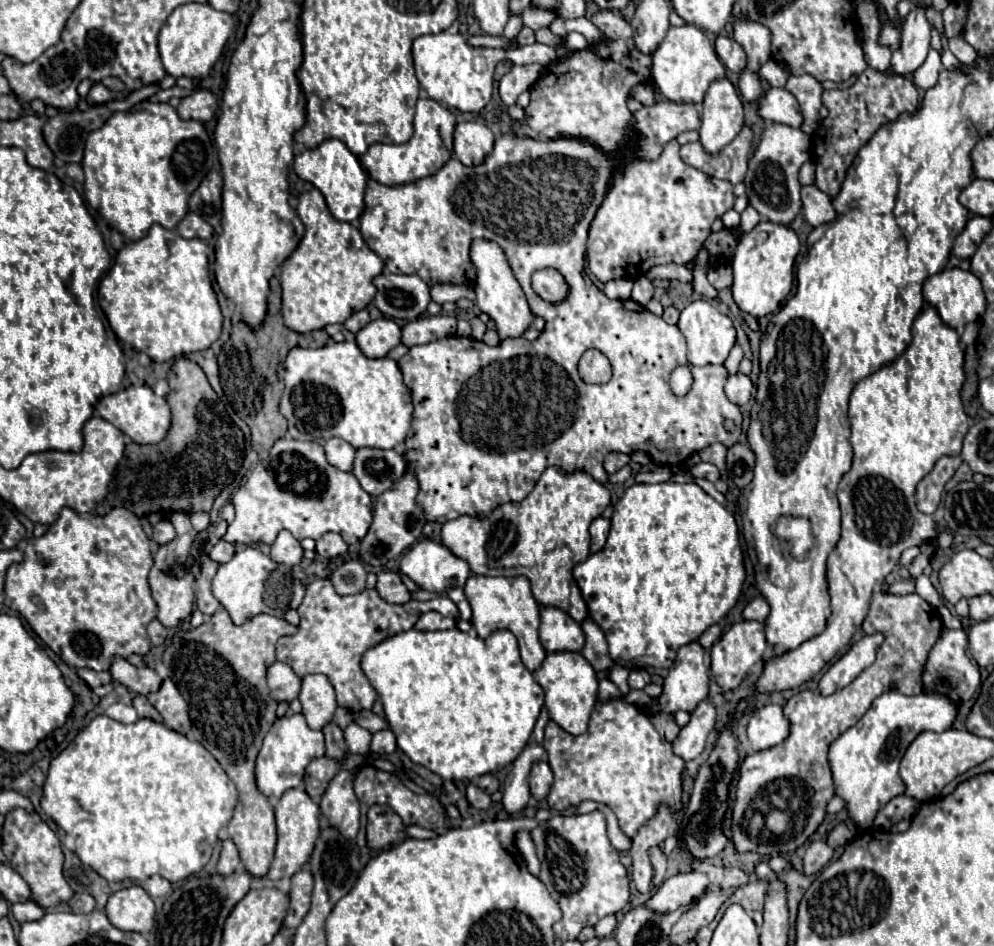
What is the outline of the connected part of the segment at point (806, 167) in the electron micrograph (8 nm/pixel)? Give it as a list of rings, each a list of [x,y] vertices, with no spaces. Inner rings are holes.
[[[807,161],[799,171],[799,182],[802,186],[814,184],[815,181],[815,164]]]

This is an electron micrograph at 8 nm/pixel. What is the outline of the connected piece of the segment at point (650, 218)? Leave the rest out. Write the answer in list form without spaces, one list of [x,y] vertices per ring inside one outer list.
[[[668,144],[656,162],[630,160],[624,170],[618,170],[612,178],[612,188],[608,188],[604,204],[600,206],[588,234],[588,268],[598,276],[600,282],[608,282],[624,276],[636,280],[658,264],[686,264],[702,248],[704,238],[710,234],[712,222],[722,216],[734,204],[734,186],[726,180],[710,178],[702,170],[696,170],[680,160],[678,144]]]

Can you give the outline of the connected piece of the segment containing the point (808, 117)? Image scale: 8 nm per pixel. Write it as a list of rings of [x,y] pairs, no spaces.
[[[802,74],[802,76],[788,76],[784,90],[788,90],[790,94],[794,94],[794,98],[798,100],[802,114],[804,114],[804,126],[802,130],[806,134],[812,134],[818,124],[820,124],[820,116],[818,110],[822,108],[822,84],[812,76],[812,74]]]

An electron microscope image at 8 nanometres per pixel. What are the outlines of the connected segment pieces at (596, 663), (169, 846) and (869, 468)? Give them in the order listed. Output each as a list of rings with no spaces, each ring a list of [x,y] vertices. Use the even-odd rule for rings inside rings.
[[[586,618],[582,622],[582,630],[586,636],[582,656],[596,668],[596,672],[612,668],[612,658],[608,656],[608,646],[606,646],[604,632],[600,630],[600,626],[592,618]]]
[[[96,716],[70,744],[66,750],[62,750],[52,762],[50,762],[50,772],[44,783],[44,794],[42,794],[42,809],[47,816],[45,821],[49,827],[56,832],[63,847],[72,850],[72,836],[76,840],[76,854],[78,858],[88,864],[92,870],[96,870],[102,878],[106,878],[108,882],[118,882],[118,880],[126,880],[126,878],[136,878],[136,880],[146,880],[154,874],[160,874],[162,878],[170,880],[170,882],[180,882],[184,878],[188,878],[190,874],[200,872],[210,856],[212,850],[218,842],[218,832],[220,828],[224,828],[228,824],[228,820],[232,818],[232,812],[238,804],[238,792],[236,786],[232,784],[232,780],[226,776],[226,772],[222,770],[222,766],[218,764],[218,760],[200,744],[194,740],[188,740],[184,734],[154,722],[150,718],[142,718],[134,724],[122,724],[116,722],[108,716]]]
[[[926,306],[924,312],[914,320],[910,346],[890,364],[868,374],[856,382],[850,396],[850,422],[852,436],[850,443],[854,448],[852,468],[842,476],[838,484],[838,502],[842,512],[842,536],[836,548],[828,556],[826,578],[832,614],[826,620],[822,634],[802,642],[798,648],[788,650],[780,656],[772,656],[764,662],[762,674],[754,684],[756,694],[772,694],[780,690],[792,690],[802,686],[810,676],[818,674],[842,648],[848,646],[852,634],[860,628],[862,620],[870,608],[870,596],[876,582],[882,582],[892,568],[898,564],[900,554],[910,546],[920,546],[930,542],[934,536],[934,524],[948,530],[940,514],[922,514],[914,502],[916,484],[932,470],[942,456],[960,456],[962,438],[968,430],[968,416],[960,400],[960,388],[965,381],[964,352],[960,348],[960,338],[954,328],[946,326],[938,316],[934,306]]]

